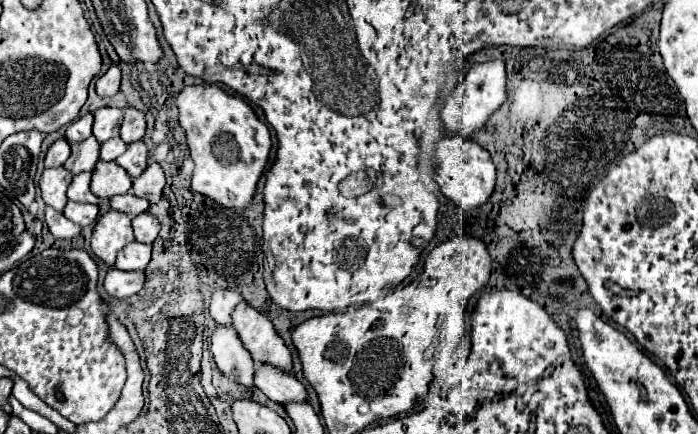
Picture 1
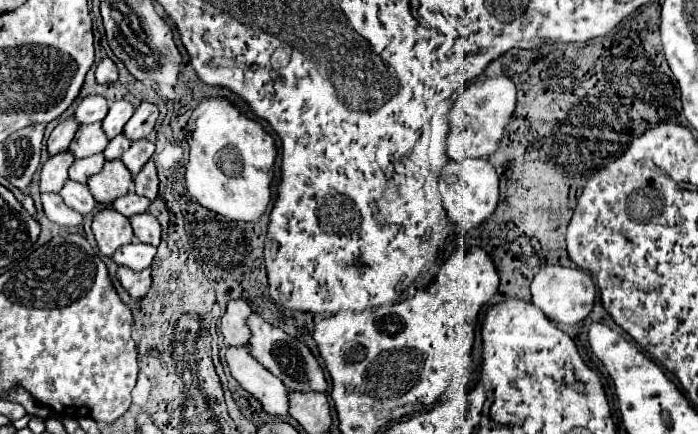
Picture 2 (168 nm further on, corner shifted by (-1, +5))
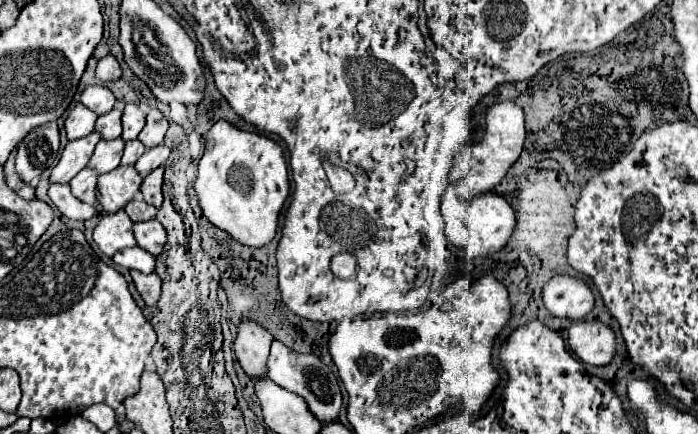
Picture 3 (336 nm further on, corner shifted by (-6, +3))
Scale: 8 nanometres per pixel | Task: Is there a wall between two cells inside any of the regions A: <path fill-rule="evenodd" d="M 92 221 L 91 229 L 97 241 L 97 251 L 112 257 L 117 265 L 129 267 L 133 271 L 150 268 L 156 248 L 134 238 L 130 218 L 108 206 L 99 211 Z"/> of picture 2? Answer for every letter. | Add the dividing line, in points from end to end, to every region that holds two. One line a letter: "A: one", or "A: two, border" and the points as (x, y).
A: two, border (134, 239), (119, 246), (112, 253), (112, 256)

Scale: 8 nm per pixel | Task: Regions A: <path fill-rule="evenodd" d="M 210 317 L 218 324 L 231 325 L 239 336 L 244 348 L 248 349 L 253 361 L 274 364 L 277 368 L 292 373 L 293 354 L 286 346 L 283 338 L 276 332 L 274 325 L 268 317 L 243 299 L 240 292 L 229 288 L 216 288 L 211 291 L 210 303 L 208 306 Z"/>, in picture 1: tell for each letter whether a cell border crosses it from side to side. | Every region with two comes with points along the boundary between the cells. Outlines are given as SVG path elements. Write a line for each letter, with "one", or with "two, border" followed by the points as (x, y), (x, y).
A: two, border (242, 298), (231, 310), (231, 324)

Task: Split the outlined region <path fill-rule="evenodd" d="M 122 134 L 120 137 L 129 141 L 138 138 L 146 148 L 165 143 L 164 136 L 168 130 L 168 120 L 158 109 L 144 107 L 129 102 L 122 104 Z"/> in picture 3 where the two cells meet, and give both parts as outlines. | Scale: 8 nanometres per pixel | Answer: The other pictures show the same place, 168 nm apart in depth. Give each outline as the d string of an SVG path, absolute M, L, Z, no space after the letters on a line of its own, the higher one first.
M129 102L126 104L122 104L122 134L120 137L129 141L132 139L136 139L138 134L140 134L140 130L143 129L143 125L145 125L145 117L147 116L146 107L141 104L134 104L134 102Z
M148 108L146 112L145 125L143 125L143 129L140 130L137 138L146 148L152 148L165 143L164 136L167 133L169 123L158 109Z

